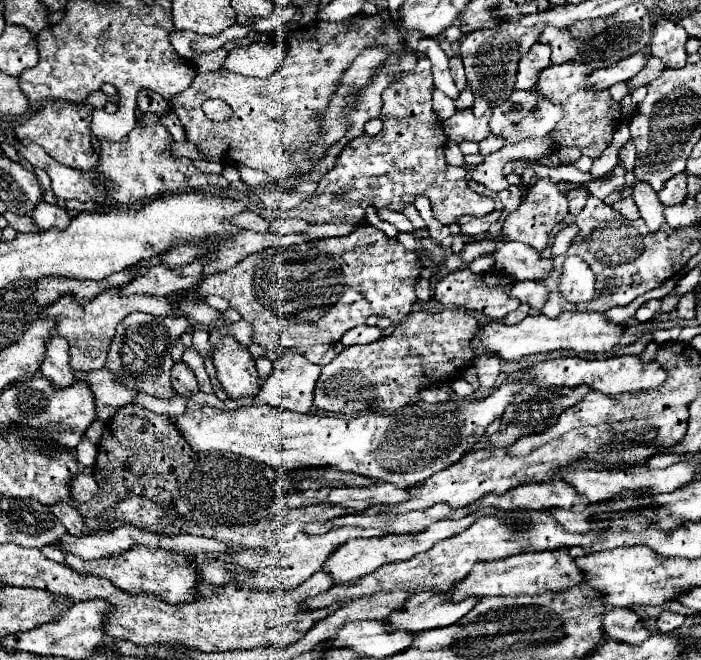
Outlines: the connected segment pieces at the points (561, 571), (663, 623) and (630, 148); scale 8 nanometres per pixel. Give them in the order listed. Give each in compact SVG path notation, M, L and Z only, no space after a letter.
M566 547L554 551L522 551L496 563L476 563L474 571L454 587L452 599L464 599L468 595L540 595L544 591L568 591L580 581L584 581L584 573L568 555Z
M662 611L662 615L656 619L656 627L660 633L674 633L684 625L684 615L672 613L672 611Z
M628 141L620 153L620 161L624 163L626 171L634 171L634 159L636 159L636 147L632 141Z

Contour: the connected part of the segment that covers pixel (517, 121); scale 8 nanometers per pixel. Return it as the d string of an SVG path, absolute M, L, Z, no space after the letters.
M514 91L508 101L504 101L502 105L498 105L492 111L490 129L496 137L504 139L504 145L514 145L514 143L520 143L524 139L548 135L562 117L564 117L564 111L560 105L550 103L548 99L542 99L534 91Z

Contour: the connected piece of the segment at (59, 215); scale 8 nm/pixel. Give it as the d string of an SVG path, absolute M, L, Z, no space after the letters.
M38 203L38 207L32 211L32 219L38 223L42 229L60 229L64 231L70 223L70 215L66 209L50 203Z

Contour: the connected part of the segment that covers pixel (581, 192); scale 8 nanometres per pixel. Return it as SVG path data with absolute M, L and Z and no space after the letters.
M580 185L578 189L570 191L570 193L568 193L570 213L572 213L572 215L578 215L578 213L584 209L584 205L586 205L586 199L588 199L588 197L590 197L590 191L586 189L586 185Z

